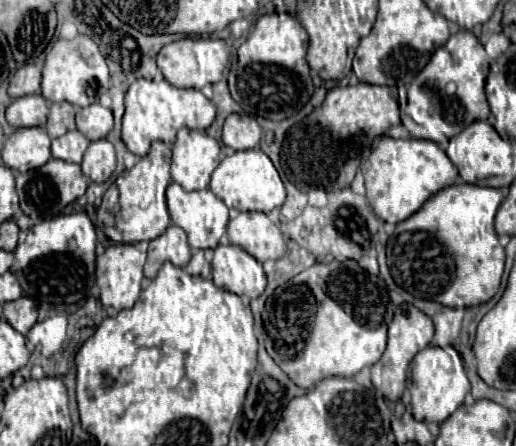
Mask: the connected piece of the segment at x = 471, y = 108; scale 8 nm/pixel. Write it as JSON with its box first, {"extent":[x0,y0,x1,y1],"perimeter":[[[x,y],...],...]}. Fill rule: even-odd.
{"extent":[405,20,489,144],"perimeter":[[[447,20],[447,24],[449,24],[449,40],[445,46],[437,48],[437,52],[431,56],[429,64],[411,82],[409,106],[405,110],[405,114],[409,114],[411,120],[415,122],[411,128],[411,136],[429,138],[437,144],[443,144],[449,138],[457,136],[471,122],[487,120],[487,116],[489,116],[489,104],[485,98],[485,78],[487,78],[485,76],[485,66],[487,66],[485,48],[473,36],[472,28],[469,30],[463,28],[463,30],[459,30],[459,34],[451,36],[457,22]],[[449,82],[457,84],[457,92],[453,96],[449,96],[443,90],[445,84],[449,84]]]}

